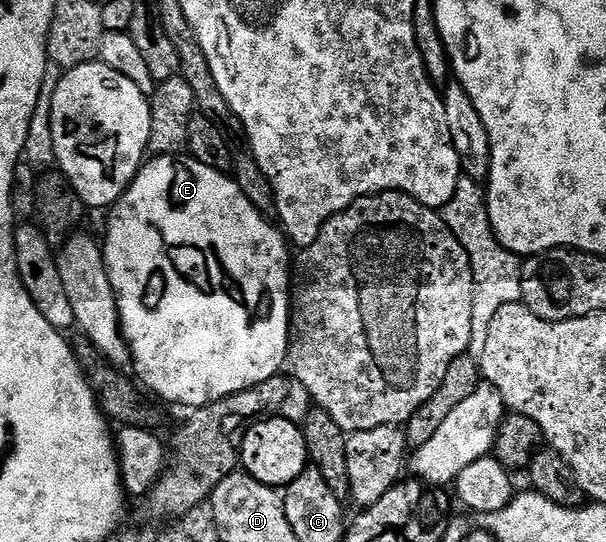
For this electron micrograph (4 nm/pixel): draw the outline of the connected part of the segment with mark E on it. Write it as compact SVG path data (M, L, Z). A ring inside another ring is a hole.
M168 155L168 156L152 156L140 168L139 174L131 180L130 187L124 191L115 202L110 210L111 218L107 221L107 241L105 240L105 256L107 258L107 270L109 271L109 279L113 283L113 291L117 299L117 307L119 308L119 326L123 329L123 338L127 340L127 344L131 351L130 364L135 365L135 373L160 397L163 401L172 401L175 405L187 405L186 407L198 407L200 405L208 405L214 401L225 399L229 395L237 395L237 391L245 391L245 387L257 387L257 383L265 383L265 379L276 376L280 372L279 369L284 368L287 361L287 346L291 336L291 282L293 280L292 270L289 268L289 257L287 261L288 242L285 240L284 234L280 232L274 224L270 225L268 218L259 212L257 207L253 207L253 203L245 195L245 191L241 191L241 187L236 183L234 176L218 173L209 167L205 167L205 163L196 161L190 155Z

